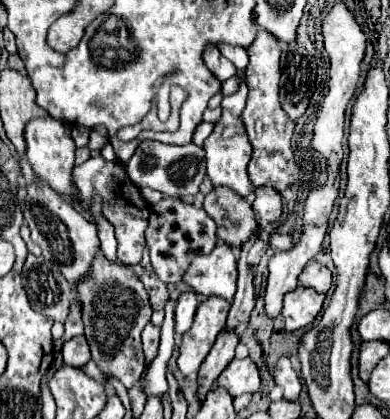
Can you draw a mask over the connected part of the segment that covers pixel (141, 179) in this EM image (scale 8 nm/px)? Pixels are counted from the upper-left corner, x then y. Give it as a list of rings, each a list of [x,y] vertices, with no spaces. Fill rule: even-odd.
[[[143,140],[131,160],[125,164],[125,170],[135,186],[149,186],[175,198],[193,196],[199,192],[199,184],[205,178],[205,150],[195,144],[171,146],[157,140]]]

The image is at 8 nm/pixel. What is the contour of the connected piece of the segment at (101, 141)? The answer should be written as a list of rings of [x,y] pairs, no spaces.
[[[104,126],[91,129],[88,147],[90,150],[99,149],[108,143],[108,134]]]

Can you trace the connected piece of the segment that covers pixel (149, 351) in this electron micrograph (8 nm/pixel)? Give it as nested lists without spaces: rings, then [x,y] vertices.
[[[149,322],[143,330],[143,350],[145,350],[145,358],[147,362],[151,362],[157,356],[159,350],[159,332],[161,326],[155,326],[153,322]]]

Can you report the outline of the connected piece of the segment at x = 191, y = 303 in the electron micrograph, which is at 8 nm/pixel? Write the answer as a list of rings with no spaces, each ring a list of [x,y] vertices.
[[[183,292],[177,300],[177,308],[175,308],[175,332],[177,334],[185,334],[195,318],[199,300],[195,292]]]

